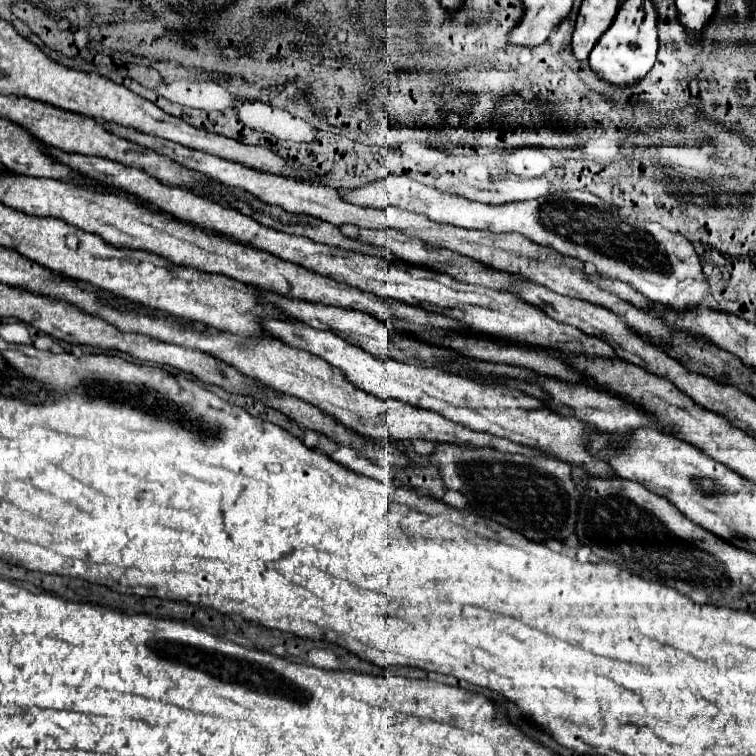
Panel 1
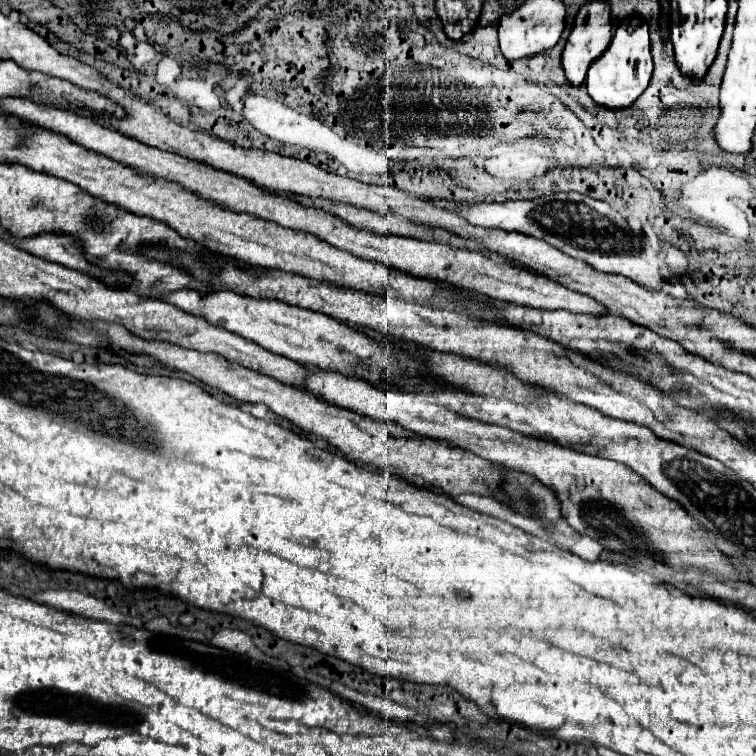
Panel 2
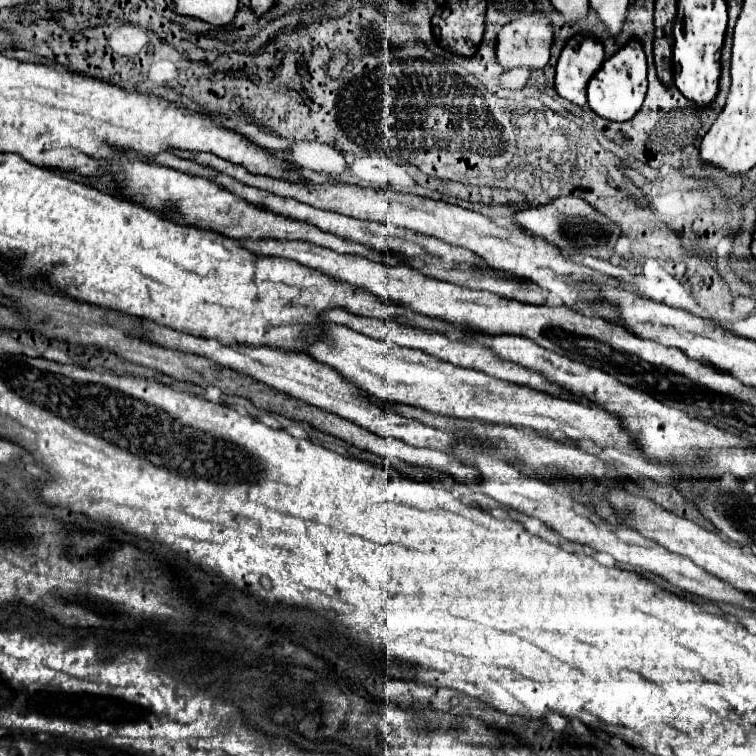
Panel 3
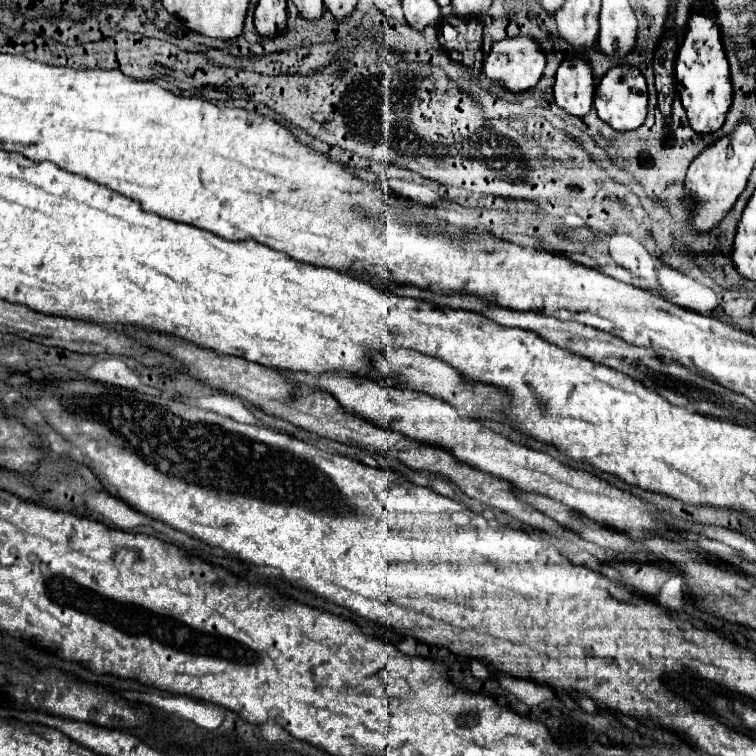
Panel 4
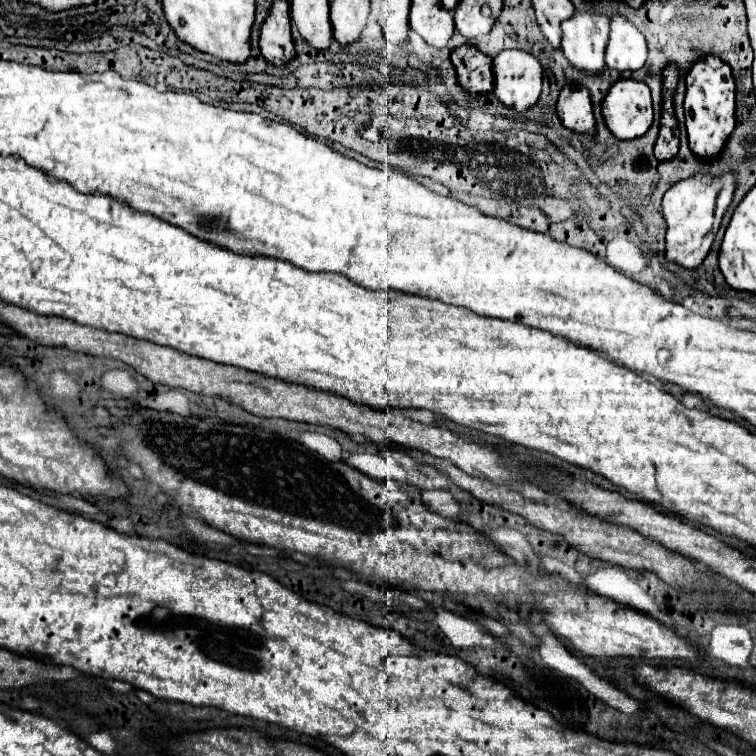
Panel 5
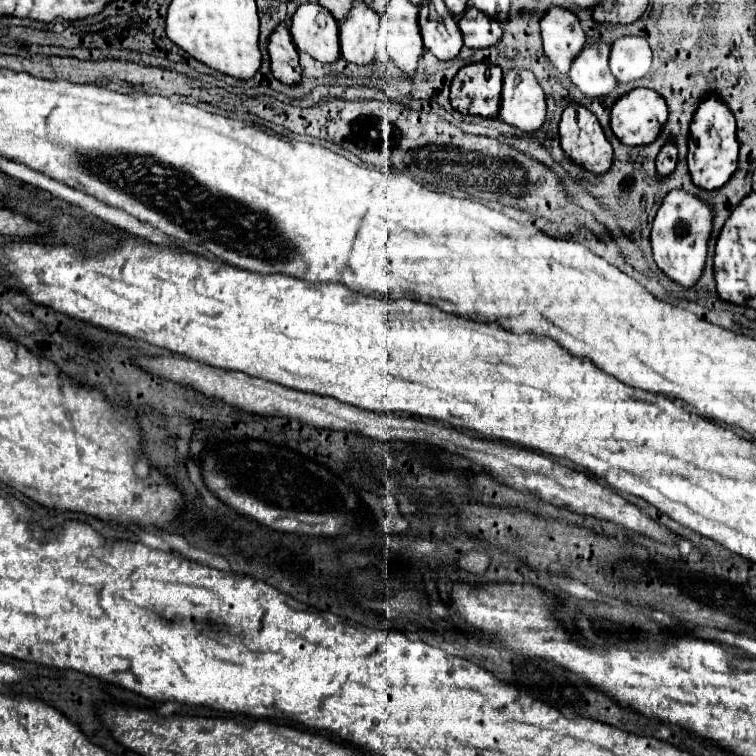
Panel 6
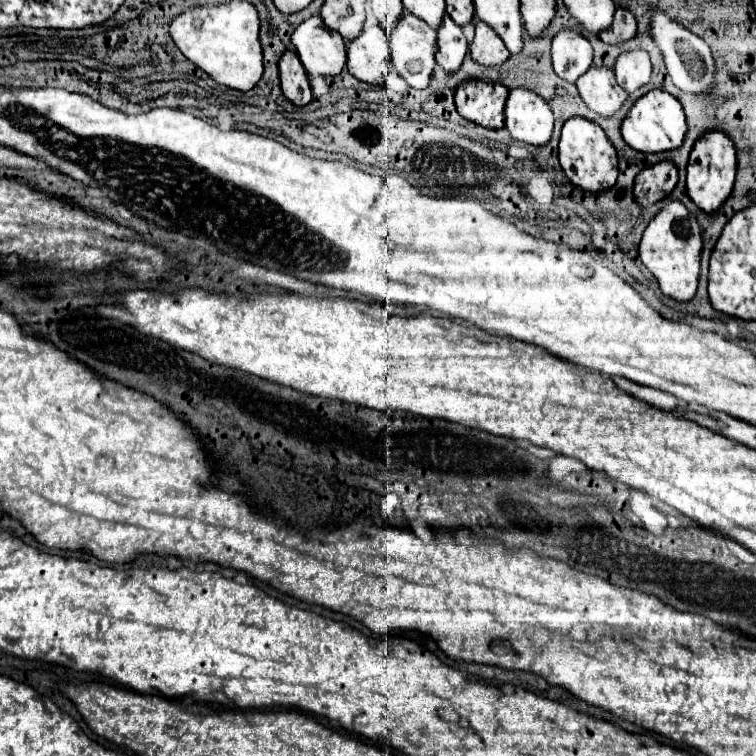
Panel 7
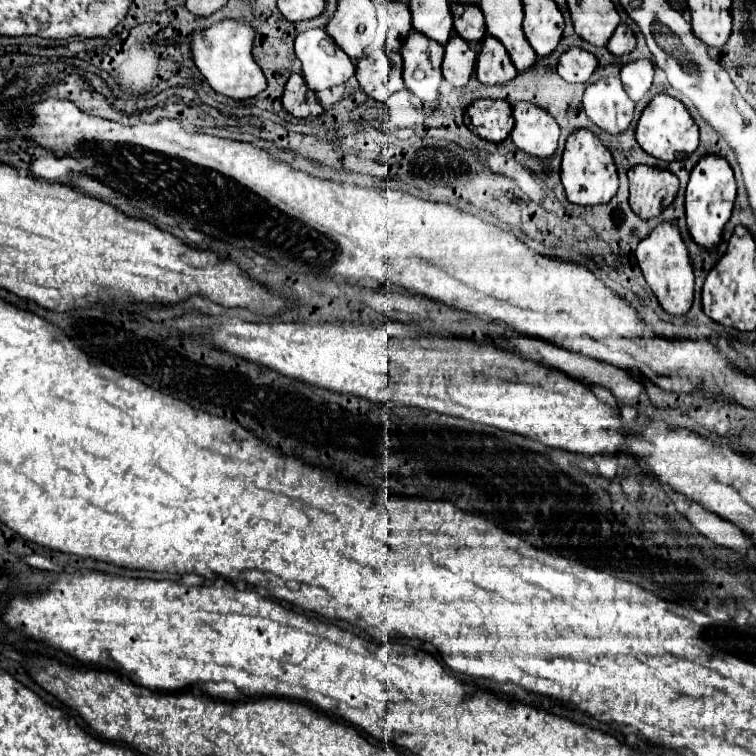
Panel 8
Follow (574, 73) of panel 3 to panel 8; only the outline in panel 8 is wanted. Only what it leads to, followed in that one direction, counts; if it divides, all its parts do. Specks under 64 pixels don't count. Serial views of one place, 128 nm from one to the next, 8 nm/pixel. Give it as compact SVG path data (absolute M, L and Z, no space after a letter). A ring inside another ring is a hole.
M578 128L568 136L562 154L560 176L568 200L574 204L602 204L608 202L618 190L618 174L612 152L588 128Z

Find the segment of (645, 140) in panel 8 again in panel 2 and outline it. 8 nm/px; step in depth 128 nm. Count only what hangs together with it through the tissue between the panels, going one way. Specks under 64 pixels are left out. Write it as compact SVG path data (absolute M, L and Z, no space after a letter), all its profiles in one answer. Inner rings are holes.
M628 16L618 24L610 46L602 52L602 56L598 56L598 60L590 64L586 88L596 104L606 108L626 108L646 90L650 76L652 76L652 54L650 54L648 24L642 16Z

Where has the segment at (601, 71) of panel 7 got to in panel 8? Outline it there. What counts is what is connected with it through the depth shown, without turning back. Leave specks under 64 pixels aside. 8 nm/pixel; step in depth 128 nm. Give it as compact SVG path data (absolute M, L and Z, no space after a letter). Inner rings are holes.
M614 76L588 84L582 104L588 118L610 134L624 132L634 112L634 102L628 100L620 78Z

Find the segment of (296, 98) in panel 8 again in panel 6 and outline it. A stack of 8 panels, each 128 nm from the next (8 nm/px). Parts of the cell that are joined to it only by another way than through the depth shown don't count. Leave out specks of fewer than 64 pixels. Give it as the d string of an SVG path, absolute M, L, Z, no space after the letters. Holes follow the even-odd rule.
M286 24L276 26L268 38L268 56L272 74L284 84L296 84L302 78L302 68L298 64L298 52L292 42L290 30Z

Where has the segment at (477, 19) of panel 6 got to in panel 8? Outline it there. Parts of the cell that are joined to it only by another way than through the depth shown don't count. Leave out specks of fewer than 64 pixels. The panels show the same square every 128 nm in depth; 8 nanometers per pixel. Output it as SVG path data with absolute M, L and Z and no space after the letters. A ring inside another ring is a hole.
M486 36L480 42L480 54L476 58L476 76L482 84L504 84L516 78L516 68L512 68L508 52L504 52L504 46L492 36Z

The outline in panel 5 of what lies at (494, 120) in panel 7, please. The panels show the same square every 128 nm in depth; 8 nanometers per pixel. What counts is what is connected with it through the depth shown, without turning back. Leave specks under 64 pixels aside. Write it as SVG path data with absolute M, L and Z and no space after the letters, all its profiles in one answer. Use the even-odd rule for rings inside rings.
M474 44L456 46L450 52L450 60L456 66L460 86L472 94L492 92L492 58L482 54Z

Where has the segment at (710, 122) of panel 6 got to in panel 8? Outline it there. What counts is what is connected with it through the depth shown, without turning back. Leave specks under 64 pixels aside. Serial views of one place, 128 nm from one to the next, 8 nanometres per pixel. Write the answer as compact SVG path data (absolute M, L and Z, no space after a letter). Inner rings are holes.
M712 154L700 158L700 162L690 172L690 182L686 188L686 220L692 238L700 246L714 248L720 244L722 228L732 214L734 200L736 200L736 182L734 182L734 172L726 162L726 158Z

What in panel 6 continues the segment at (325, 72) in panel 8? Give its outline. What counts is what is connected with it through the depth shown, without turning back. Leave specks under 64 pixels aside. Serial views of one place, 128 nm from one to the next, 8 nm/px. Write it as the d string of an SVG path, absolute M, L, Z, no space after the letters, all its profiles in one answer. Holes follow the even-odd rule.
M306 2L298 6L292 16L290 34L298 48L320 62L334 62L340 58L338 22L320 4Z

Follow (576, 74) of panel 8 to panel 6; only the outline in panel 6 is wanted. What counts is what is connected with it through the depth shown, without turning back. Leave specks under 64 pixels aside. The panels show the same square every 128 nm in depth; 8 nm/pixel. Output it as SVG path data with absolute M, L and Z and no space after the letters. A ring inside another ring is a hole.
M550 4L540 20L540 30L546 56L552 60L560 74L568 76L572 58L586 42L586 34L582 32L576 14L570 8Z

